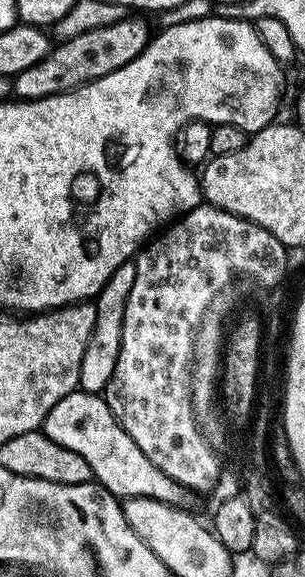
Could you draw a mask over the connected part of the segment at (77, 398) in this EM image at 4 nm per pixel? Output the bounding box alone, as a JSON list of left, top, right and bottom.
[43,390,186,506]

